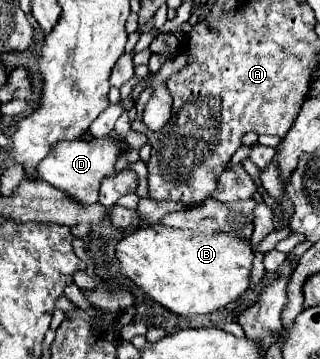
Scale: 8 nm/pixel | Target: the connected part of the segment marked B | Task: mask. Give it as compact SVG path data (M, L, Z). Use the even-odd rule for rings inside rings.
M146 226L116 244L116 258L120 260L120 272L130 278L142 292L154 298L158 304L168 308L174 314L208 314L242 296L250 286L250 272L254 262L254 250L246 238L230 236L228 232L198 234L194 230L174 230L166 226Z

